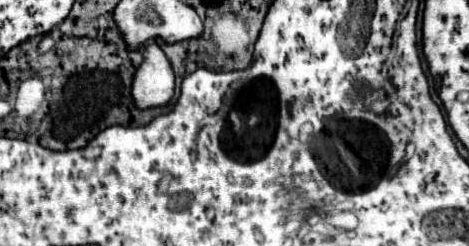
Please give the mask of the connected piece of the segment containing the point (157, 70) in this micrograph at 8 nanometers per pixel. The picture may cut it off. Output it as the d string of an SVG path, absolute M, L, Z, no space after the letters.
M149 43L143 49L143 57L145 59L135 71L131 87L135 107L139 109L165 107L175 93L173 67L157 43Z

